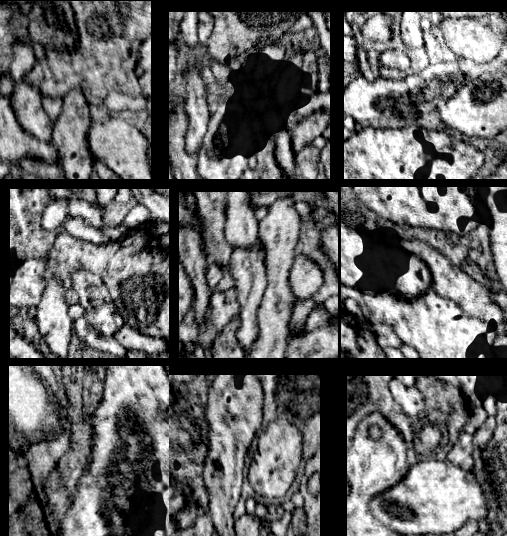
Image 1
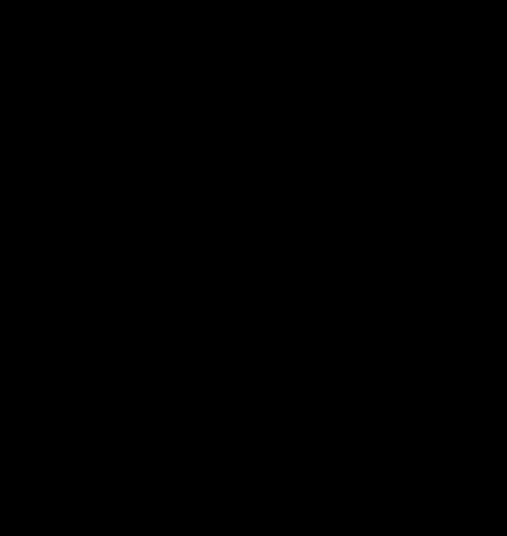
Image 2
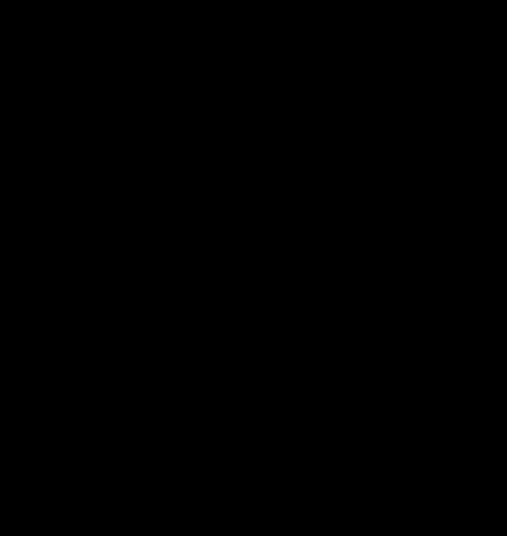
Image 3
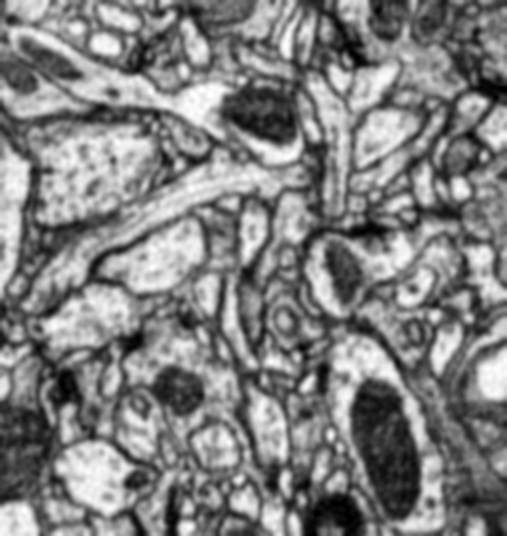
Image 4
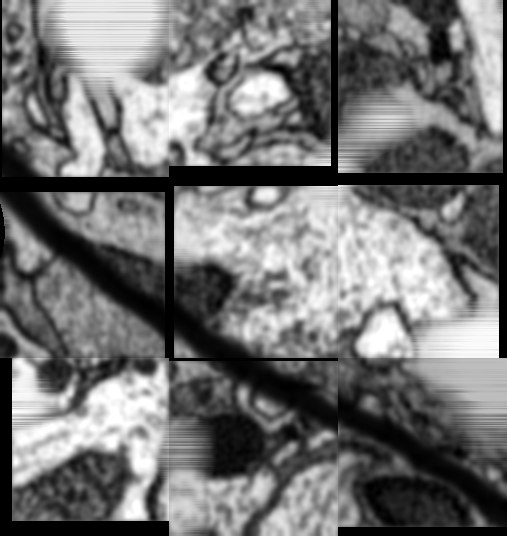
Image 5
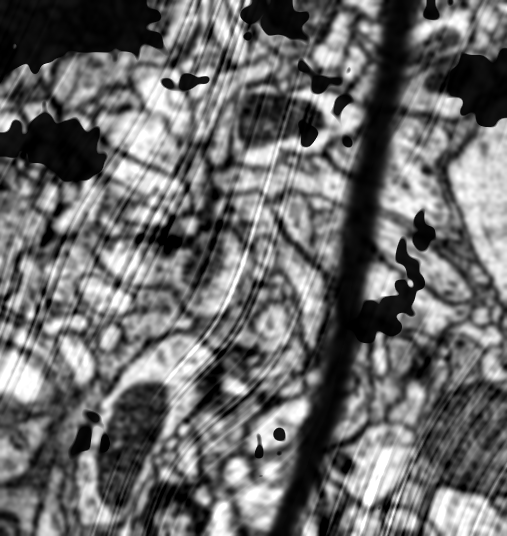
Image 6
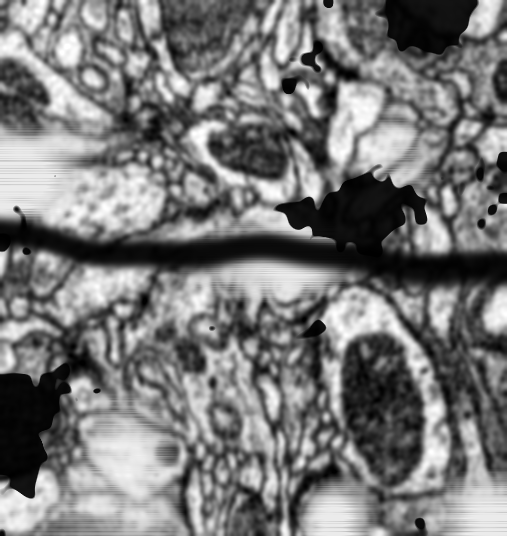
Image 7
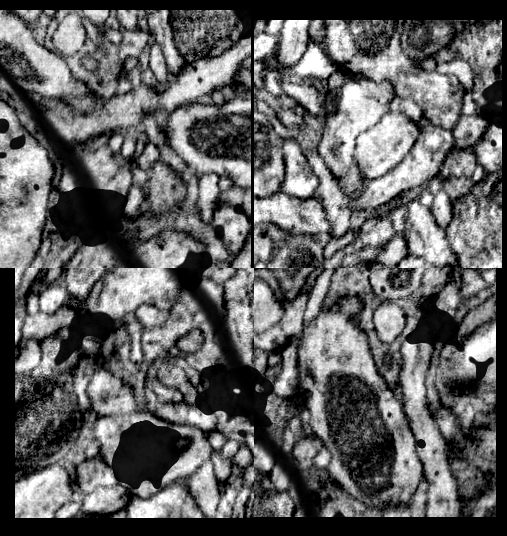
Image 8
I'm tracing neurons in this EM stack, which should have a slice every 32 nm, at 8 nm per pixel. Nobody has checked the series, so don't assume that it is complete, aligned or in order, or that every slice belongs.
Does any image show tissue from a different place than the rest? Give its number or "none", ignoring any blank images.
5

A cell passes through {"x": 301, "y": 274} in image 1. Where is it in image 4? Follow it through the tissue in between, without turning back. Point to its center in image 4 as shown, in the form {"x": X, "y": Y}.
{"x": 208, "y": 291}

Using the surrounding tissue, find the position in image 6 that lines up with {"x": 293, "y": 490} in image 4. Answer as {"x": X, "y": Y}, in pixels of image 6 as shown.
{"x": 219, "y": 484}

